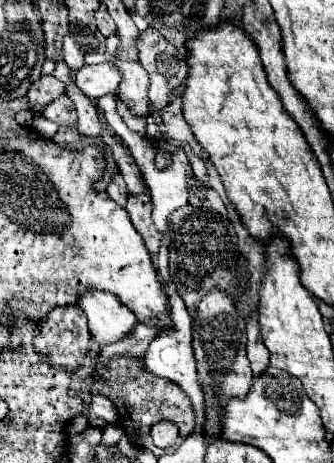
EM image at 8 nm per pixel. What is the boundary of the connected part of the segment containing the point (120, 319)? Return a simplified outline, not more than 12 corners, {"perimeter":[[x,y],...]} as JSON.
{"perimeter":[[81,293],[77,305],[99,347],[125,339],[137,323],[111,293]]}

